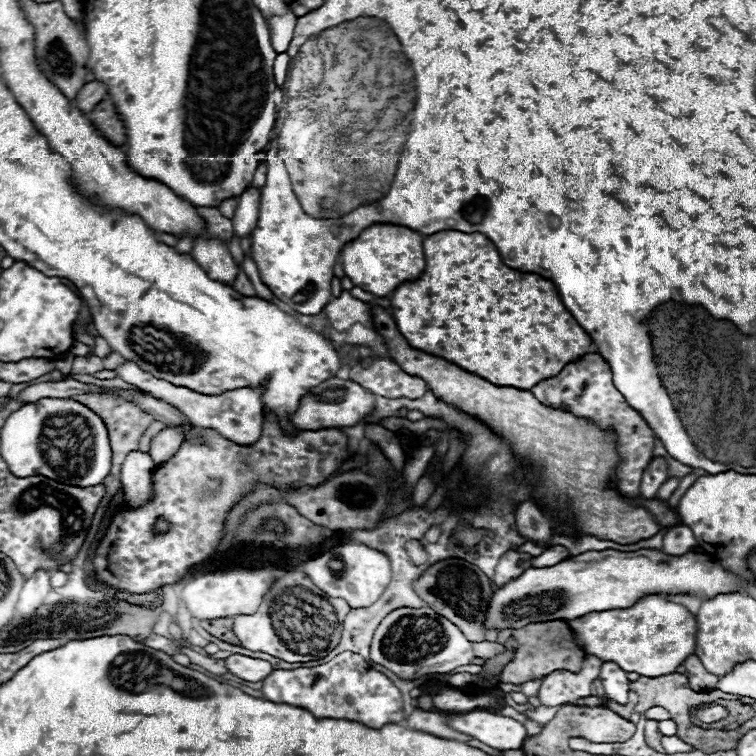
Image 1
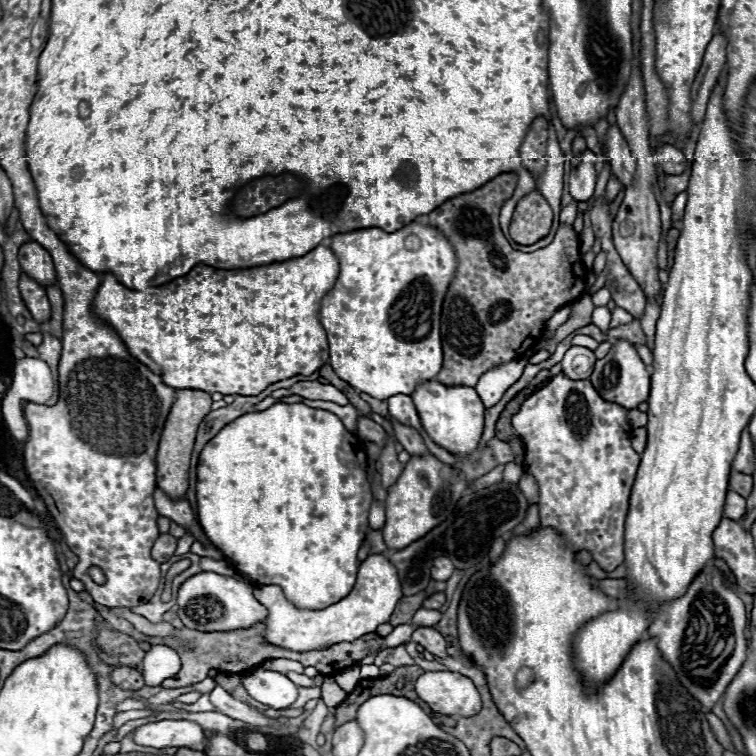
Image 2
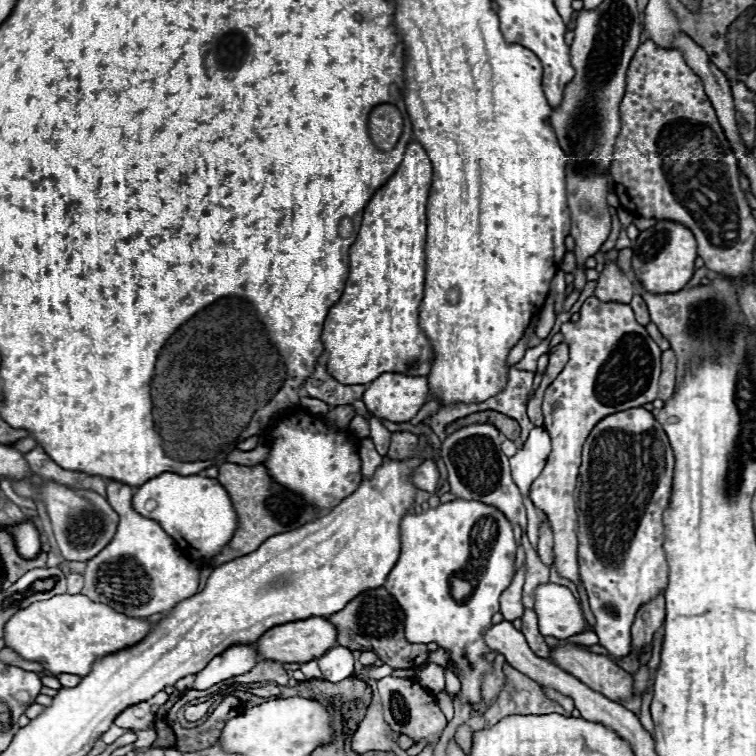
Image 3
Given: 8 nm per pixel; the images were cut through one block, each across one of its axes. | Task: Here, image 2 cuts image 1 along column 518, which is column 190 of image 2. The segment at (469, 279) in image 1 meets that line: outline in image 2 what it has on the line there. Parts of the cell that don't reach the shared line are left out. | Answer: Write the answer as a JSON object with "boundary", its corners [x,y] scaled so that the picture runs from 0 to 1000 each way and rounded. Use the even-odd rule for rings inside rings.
{"boundary":[[[421,325],[413,333],[397,339],[397,341],[386,341],[378,347],[360,347],[360,349],[347,349],[347,352],[336,352],[336,354],[315,354],[315,357],[291,357],[283,352],[272,352],[272,349],[259,349],[249,362],[235,365],[225,373],[220,373],[217,378],[206,378],[206,381],[196,381],[193,386],[183,386],[183,384],[172,384],[167,378],[161,378],[148,362],[140,362],[127,397],[124,397],[124,413],[132,423],[143,426],[156,444],[164,450],[167,460],[172,463],[172,468],[177,474],[183,474],[188,481],[193,481],[198,489],[204,489],[206,495],[214,497],[217,508],[233,516],[270,516],[270,519],[294,519],[294,521],[317,521],[317,524],[333,524],[333,521],[344,521],[349,519],[357,508],[370,505],[370,503],[381,503],[389,500],[394,495],[399,497],[410,497],[418,489],[423,489],[429,481],[434,481],[437,476],[437,463],[434,463],[434,447],[431,439],[426,434],[423,426],[423,399],[426,394],[439,384],[444,368],[450,360],[450,347],[444,341],[444,336],[439,333],[437,325]]]}

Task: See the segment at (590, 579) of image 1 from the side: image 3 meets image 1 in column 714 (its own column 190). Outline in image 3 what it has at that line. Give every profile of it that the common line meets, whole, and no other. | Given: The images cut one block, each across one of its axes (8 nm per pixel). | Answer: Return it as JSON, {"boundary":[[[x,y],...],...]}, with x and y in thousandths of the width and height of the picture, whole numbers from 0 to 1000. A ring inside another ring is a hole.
{"boundary":[[[143,635],[143,664],[148,667],[148,672],[156,677],[159,683],[159,693],[156,693],[156,704],[148,712],[148,717],[132,730],[127,733],[127,738],[119,738],[114,743],[111,751],[111,778],[108,783],[122,791],[124,796],[135,796],[148,802],[153,810],[169,812],[175,817],[196,817],[201,812],[209,810],[220,810],[225,807],[233,796],[254,788],[262,783],[262,765],[265,765],[265,751],[246,738],[230,720],[230,714],[214,701],[214,696],[198,685],[190,685],[188,680],[183,680],[175,672],[175,653],[177,646],[153,638],[153,635]]]}

